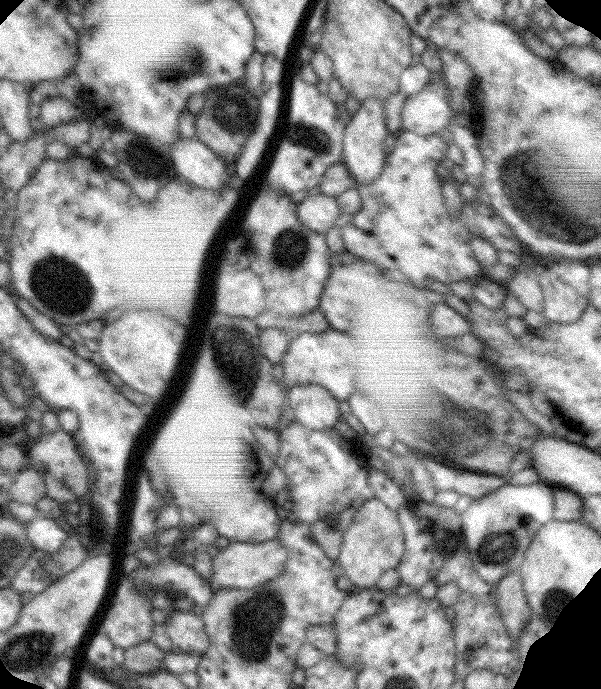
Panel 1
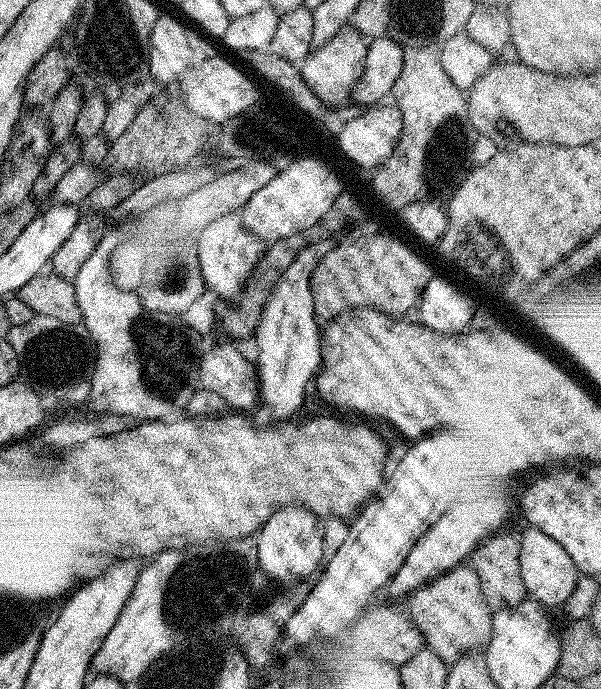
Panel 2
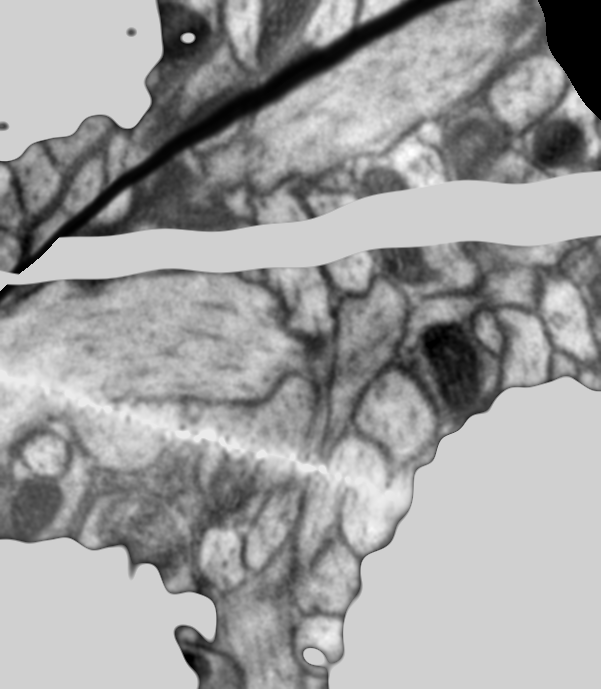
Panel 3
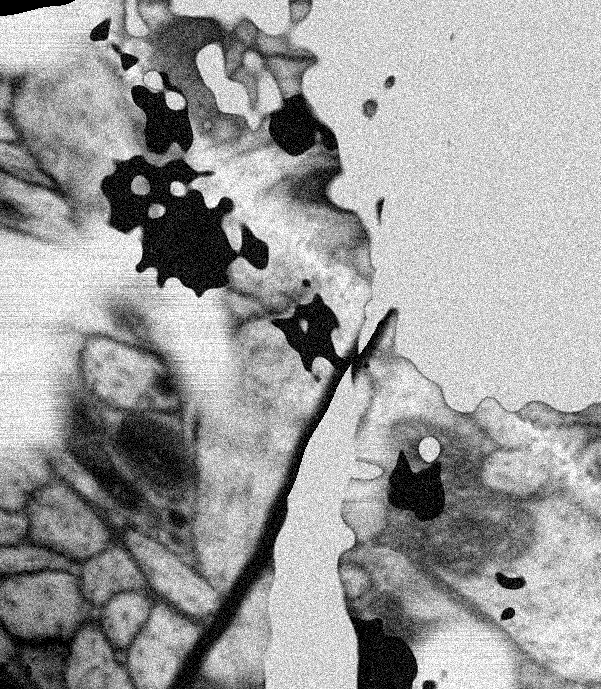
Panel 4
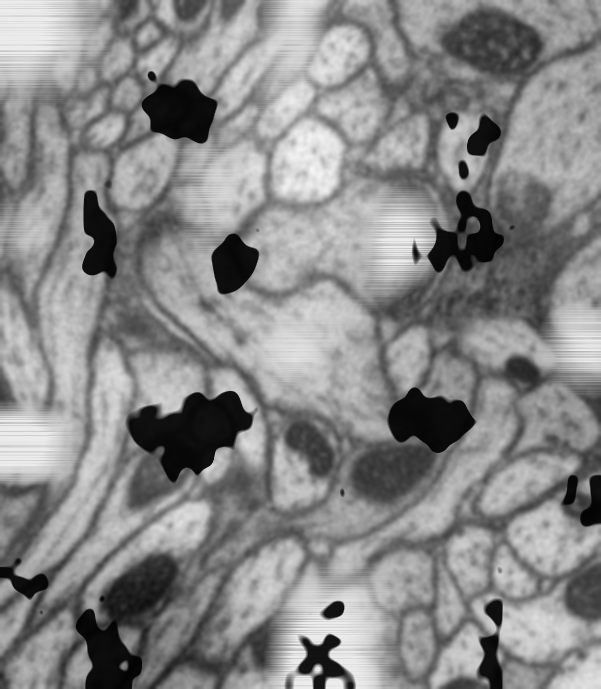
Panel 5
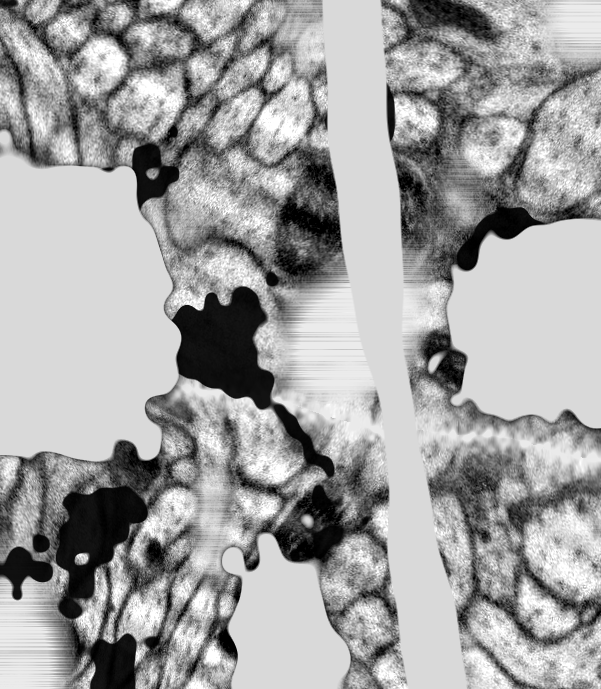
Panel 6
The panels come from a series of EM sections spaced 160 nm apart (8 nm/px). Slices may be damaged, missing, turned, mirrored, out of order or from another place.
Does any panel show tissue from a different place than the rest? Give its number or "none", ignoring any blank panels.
1

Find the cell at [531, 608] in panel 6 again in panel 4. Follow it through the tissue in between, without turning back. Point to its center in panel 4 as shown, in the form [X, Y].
[124, 616]

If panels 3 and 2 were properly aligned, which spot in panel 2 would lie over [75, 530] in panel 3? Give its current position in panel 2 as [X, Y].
[533, 278]

